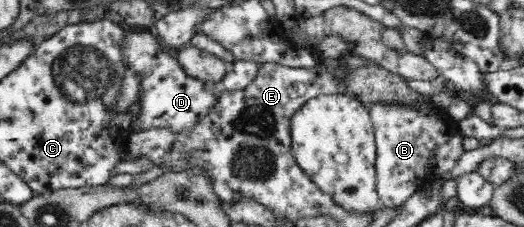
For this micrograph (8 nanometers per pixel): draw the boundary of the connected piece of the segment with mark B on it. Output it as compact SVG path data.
M367 102L365 103L369 118L374 126L374 137L376 138L376 191L382 204L386 208L400 206L416 191L428 184L432 180L441 178L453 170L459 157L467 150L464 147L464 134L458 127L458 121L447 114L447 111L438 109L437 104L432 110L420 106L420 104L410 104L410 102Z

